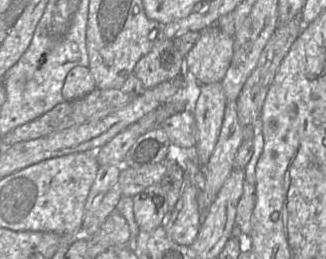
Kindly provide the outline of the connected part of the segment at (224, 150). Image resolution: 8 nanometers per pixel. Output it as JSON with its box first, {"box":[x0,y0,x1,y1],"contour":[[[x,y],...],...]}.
{"box":[199,101,244,214],"contour":[[[237,101],[227,102],[217,143],[204,166],[205,188],[199,195],[199,209],[203,214],[208,211],[235,167],[235,156],[244,140],[243,130],[237,114]]]}

